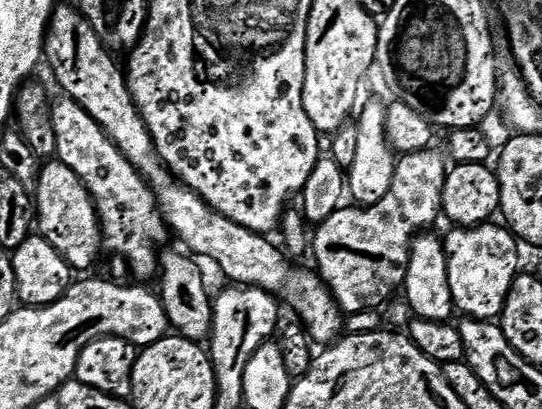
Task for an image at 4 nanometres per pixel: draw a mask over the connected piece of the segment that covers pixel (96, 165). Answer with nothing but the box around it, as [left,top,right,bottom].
[51,105,169,279]

